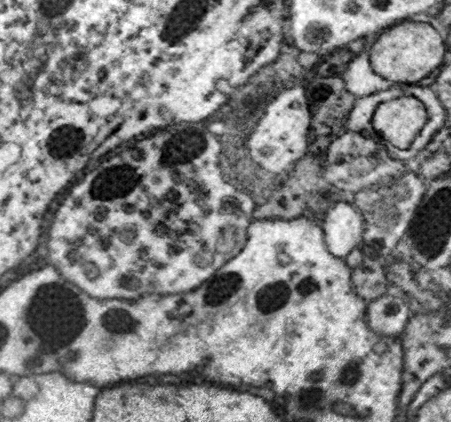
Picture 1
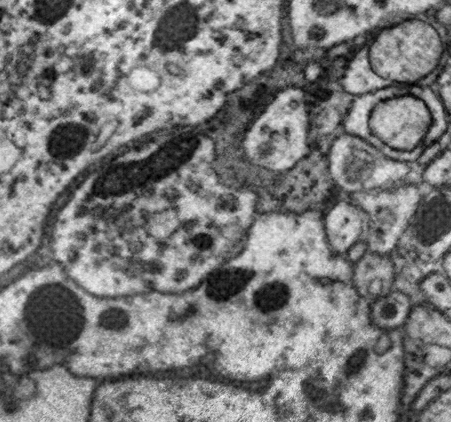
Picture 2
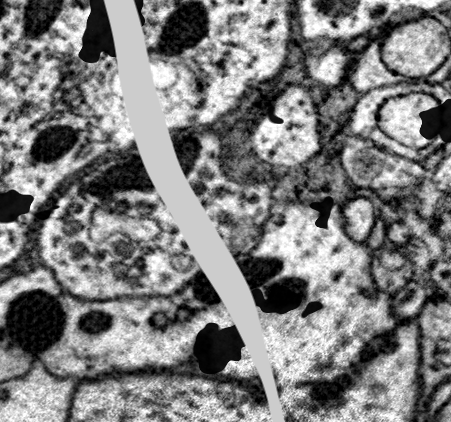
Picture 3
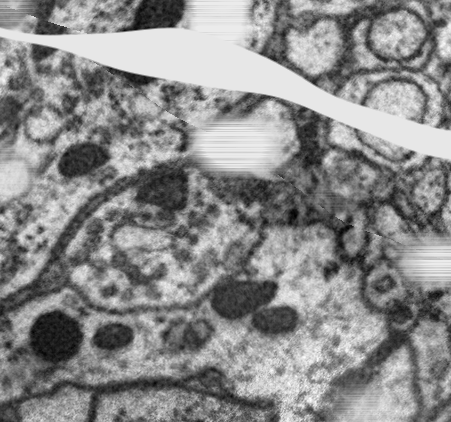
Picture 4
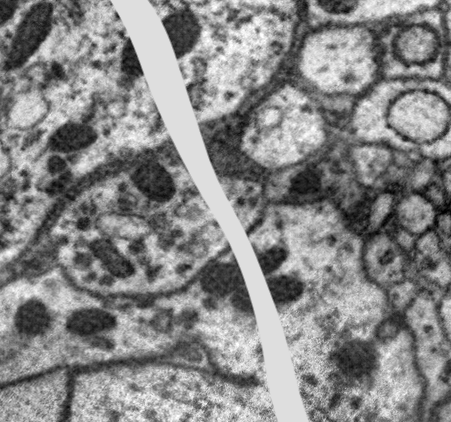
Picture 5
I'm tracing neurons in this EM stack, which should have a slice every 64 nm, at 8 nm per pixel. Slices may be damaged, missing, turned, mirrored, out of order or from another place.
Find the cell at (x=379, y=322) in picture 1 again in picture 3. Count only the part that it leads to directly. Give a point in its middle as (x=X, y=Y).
(x=407, y=303)

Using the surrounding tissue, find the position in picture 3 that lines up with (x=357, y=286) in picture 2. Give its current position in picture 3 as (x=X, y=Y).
(x=373, y=281)

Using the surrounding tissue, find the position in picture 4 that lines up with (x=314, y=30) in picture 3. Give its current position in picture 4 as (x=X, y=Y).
(x=299, y=11)

